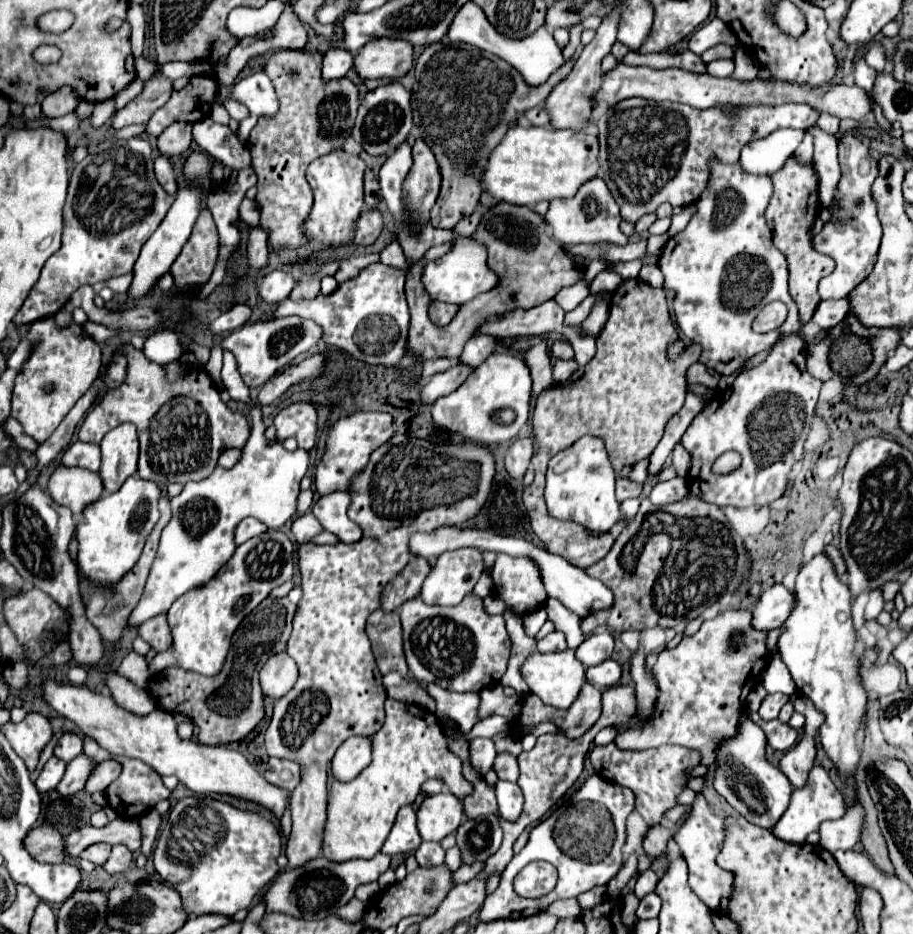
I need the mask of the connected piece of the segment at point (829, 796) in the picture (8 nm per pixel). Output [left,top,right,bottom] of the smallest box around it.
[771,767,845,843]

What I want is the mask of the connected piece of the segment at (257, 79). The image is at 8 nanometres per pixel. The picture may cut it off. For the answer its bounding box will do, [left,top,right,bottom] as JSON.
[217,71,279,143]

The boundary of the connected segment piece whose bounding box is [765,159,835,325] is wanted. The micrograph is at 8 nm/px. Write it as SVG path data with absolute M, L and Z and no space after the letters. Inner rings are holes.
M789 159L781 171L771 175L771 183L773 183L775 191L773 191L773 197L765 211L765 219L773 233L775 247L787 257L789 291L797 303L799 321L801 321L801 325L805 325L813 317L813 313L821 301L819 293L817 293L817 283L825 275L829 275L835 267L835 261L827 255L817 253L811 243L811 225L815 223L815 217L819 211L819 197L817 197L819 175L815 173L813 167L803 167L803 165L795 163L793 159Z

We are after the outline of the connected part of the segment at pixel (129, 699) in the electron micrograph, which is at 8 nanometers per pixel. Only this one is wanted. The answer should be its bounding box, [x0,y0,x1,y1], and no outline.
[105,671,155,715]

